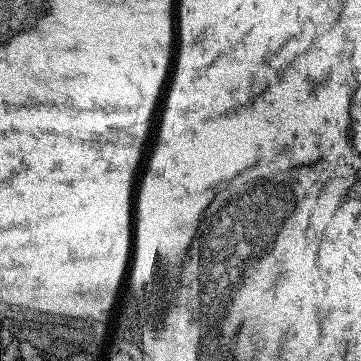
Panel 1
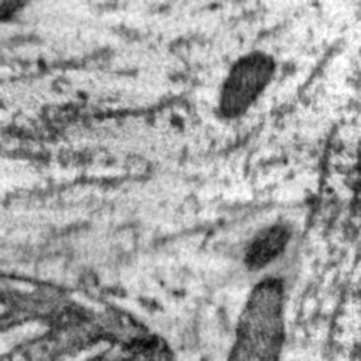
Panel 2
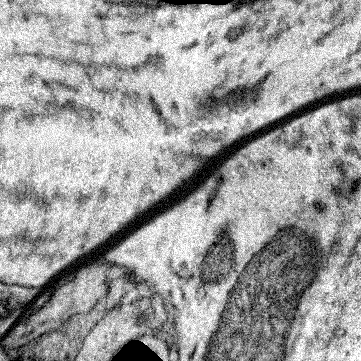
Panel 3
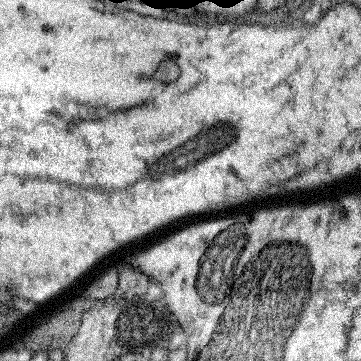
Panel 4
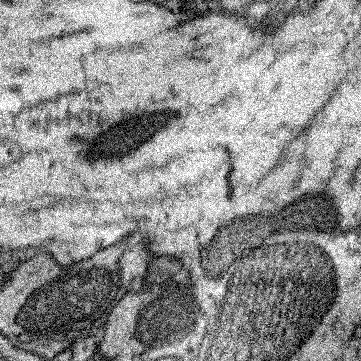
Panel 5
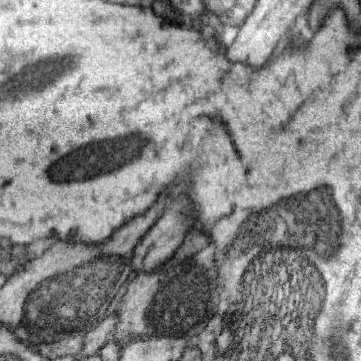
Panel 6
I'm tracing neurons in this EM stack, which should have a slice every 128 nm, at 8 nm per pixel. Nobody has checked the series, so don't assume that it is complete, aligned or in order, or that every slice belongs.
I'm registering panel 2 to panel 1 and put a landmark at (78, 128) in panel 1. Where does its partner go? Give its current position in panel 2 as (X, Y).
(69, 105)

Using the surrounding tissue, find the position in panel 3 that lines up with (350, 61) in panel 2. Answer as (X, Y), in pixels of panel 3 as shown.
(359, 74)

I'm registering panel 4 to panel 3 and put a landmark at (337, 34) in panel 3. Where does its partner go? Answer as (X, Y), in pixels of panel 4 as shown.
(348, 58)

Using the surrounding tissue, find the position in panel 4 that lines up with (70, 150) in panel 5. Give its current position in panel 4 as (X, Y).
(83, 183)

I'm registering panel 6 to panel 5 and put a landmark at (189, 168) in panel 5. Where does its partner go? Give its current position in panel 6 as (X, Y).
(199, 167)

